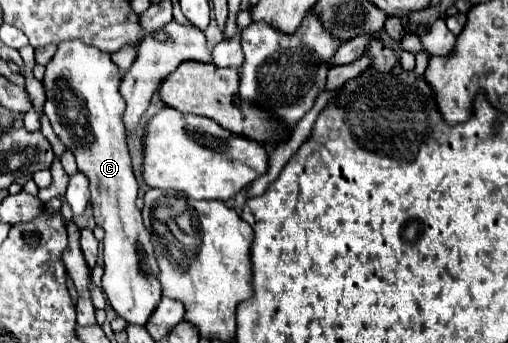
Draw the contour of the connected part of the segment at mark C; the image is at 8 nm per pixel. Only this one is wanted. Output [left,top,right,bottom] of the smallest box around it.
[42,38,162,324]

